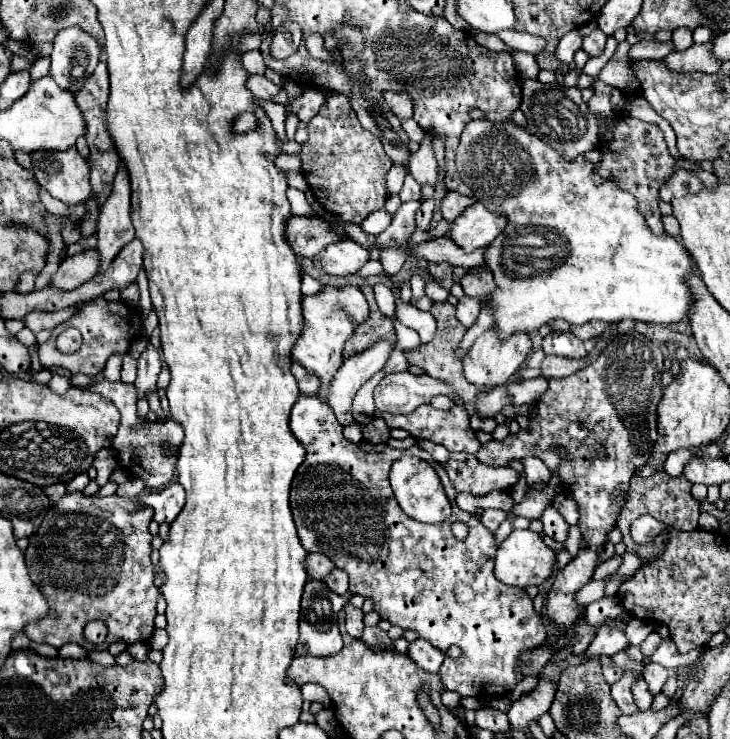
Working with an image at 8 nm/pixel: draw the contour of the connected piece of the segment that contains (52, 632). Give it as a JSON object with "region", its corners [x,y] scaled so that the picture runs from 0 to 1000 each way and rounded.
{"region":[[[112,666],[90,668],[79,682],[74,682],[66,696],[60,698],[58,709],[52,712],[47,728],[41,728],[41,739],[36,744],[36,763],[41,782],[49,793],[55,793],[58,804],[68,815],[68,831],[58,836],[58,842],[41,844],[33,855],[44,869],[71,871],[85,877],[93,869],[104,869],[115,877],[126,877],[118,871],[112,853],[123,839],[142,839],[148,847],[148,863],[134,877],[148,877],[153,869],[167,866],[170,871],[184,869],[203,869],[211,855],[211,836],[214,836],[214,812],[219,806],[216,796],[211,793],[211,771],[205,760],[205,731],[208,723],[203,720],[203,709],[208,704],[208,690],[195,687],[186,693],[175,693],[167,687],[167,674],[148,671],[148,674],[118,674]]]}

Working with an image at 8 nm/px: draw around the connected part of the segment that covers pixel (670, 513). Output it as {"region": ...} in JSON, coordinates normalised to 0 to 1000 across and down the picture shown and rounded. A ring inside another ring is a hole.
{"region":[[[904,636],[904,639],[899,639],[896,644],[888,644],[888,647],[866,644],[858,674],[852,677],[849,698],[844,704],[844,712],[852,720],[852,736],[858,739],[858,744],[877,750],[874,736],[868,736],[866,728],[863,728],[863,706],[871,704],[879,696],[890,696],[899,704],[910,706],[912,712],[923,712],[929,717],[953,717],[956,714],[956,698],[959,698],[959,679],[948,671],[945,660],[948,660],[948,655],[940,652],[940,647],[934,647],[934,644],[923,647],[923,644],[912,641],[910,636]]]}

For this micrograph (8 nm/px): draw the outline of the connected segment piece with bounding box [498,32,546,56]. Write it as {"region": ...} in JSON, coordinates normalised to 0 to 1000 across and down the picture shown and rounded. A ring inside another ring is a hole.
{"region":[[[693,43],[693,46],[682,46],[696,62],[715,68],[715,70],[726,70],[726,73],[737,73],[745,68],[748,57],[740,49],[729,49],[723,43]]]}

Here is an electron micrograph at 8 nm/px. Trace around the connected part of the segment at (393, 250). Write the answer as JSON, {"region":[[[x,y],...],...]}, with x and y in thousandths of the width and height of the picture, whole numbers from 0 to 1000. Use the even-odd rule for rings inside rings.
{"region":[[[553,273],[545,287],[540,290],[537,303],[521,314],[518,319],[507,319],[488,304],[462,295],[460,291],[447,287],[447,295],[459,296],[478,317],[484,326],[493,330],[499,336],[507,336],[515,332],[521,341],[521,355],[526,368],[532,372],[542,372],[558,350],[555,340],[556,327],[562,322],[562,317],[570,311],[570,300],[567,292],[575,281],[575,273]]]}

